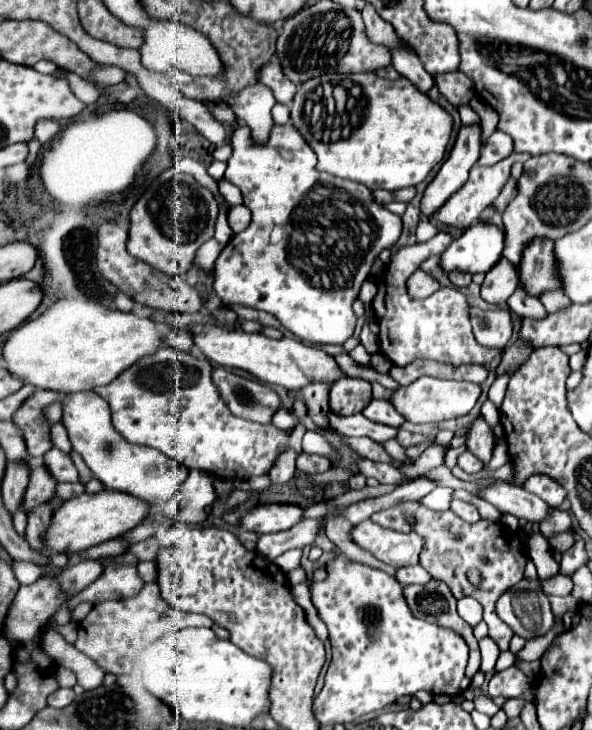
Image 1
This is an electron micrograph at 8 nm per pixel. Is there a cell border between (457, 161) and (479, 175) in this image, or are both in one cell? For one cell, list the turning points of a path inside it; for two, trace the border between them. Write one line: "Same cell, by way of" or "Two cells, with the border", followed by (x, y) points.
Two cells, with the border (447, 202), (447, 199), (454, 195), (455, 191), (460, 190), (466, 184), (470, 170), (474, 167), (474, 164), (477, 164)

